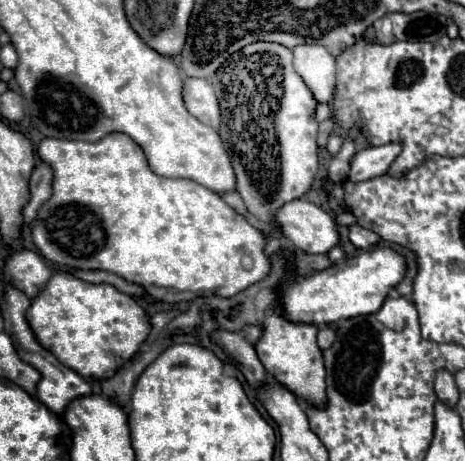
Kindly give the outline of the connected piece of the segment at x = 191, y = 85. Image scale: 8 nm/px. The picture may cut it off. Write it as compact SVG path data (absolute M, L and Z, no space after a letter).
M184 77L184 89L182 89L184 105L188 113L192 113L196 119L210 127L218 127L218 99L214 95L214 89L210 81L198 79L198 77Z

